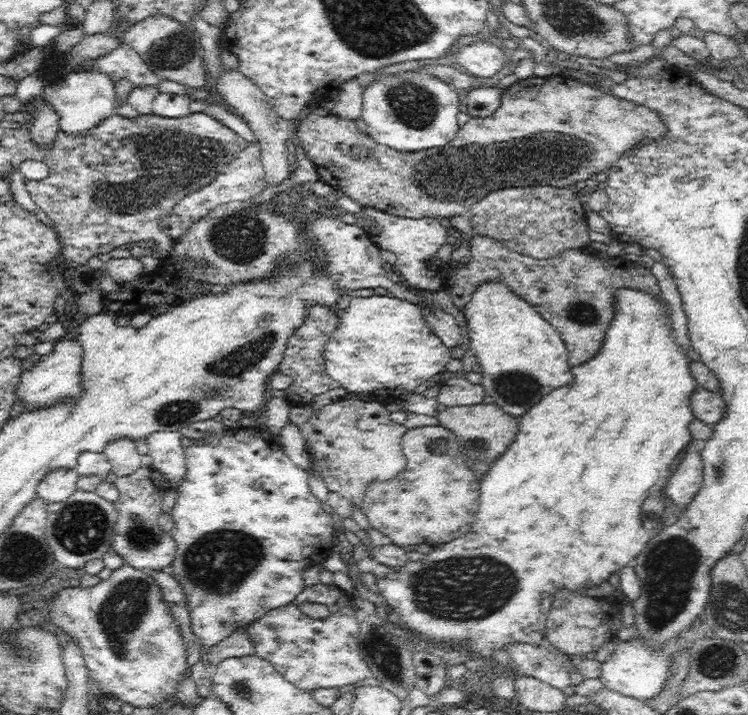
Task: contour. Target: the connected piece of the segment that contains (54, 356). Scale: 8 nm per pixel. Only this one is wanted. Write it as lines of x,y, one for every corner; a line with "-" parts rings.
60,340
54,344
54,352
42,356
30,371
23,372
20,384
18,384
17,401
22,401
25,410
38,410
44,406
56,406
65,400
78,398
84,394
82,389
82,356
84,350
82,345
75,340

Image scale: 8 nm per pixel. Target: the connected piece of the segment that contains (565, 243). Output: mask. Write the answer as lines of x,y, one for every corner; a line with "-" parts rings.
555,186
510,187
487,194
472,205
467,216
473,232
501,241
508,248
536,259
552,258
568,249
588,246
589,226
576,188

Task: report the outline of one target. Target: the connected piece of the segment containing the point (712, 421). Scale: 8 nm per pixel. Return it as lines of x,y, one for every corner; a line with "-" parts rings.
697,388
690,402
694,416
702,422
714,426
724,418
727,405
720,392

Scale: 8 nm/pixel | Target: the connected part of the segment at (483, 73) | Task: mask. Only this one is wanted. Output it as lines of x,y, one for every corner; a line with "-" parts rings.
478,39
454,54
456,65
477,77
490,78
506,64
508,52
490,39

